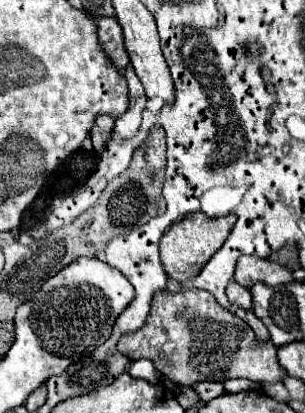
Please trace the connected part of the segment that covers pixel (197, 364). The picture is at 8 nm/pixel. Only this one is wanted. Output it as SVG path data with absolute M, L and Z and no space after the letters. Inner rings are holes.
M167 289L157 291L153 295L151 311L145 325L135 333L123 335L117 347L129 359L151 359L159 373L169 377L173 383L187 385L187 387L193 387L199 381L223 383L225 379L233 379L233 377L245 377L253 383L259 381L277 383L287 377L285 369L277 361L277 347L273 347L273 343L269 341L265 343L257 341L253 329L243 319L223 309L209 291L201 291L201 289L181 289L179 293L171 293Z

